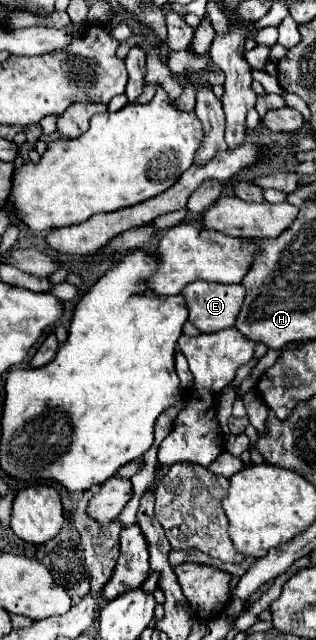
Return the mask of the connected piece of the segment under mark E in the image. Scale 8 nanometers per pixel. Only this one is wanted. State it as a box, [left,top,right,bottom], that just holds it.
[182,282,244,332]

